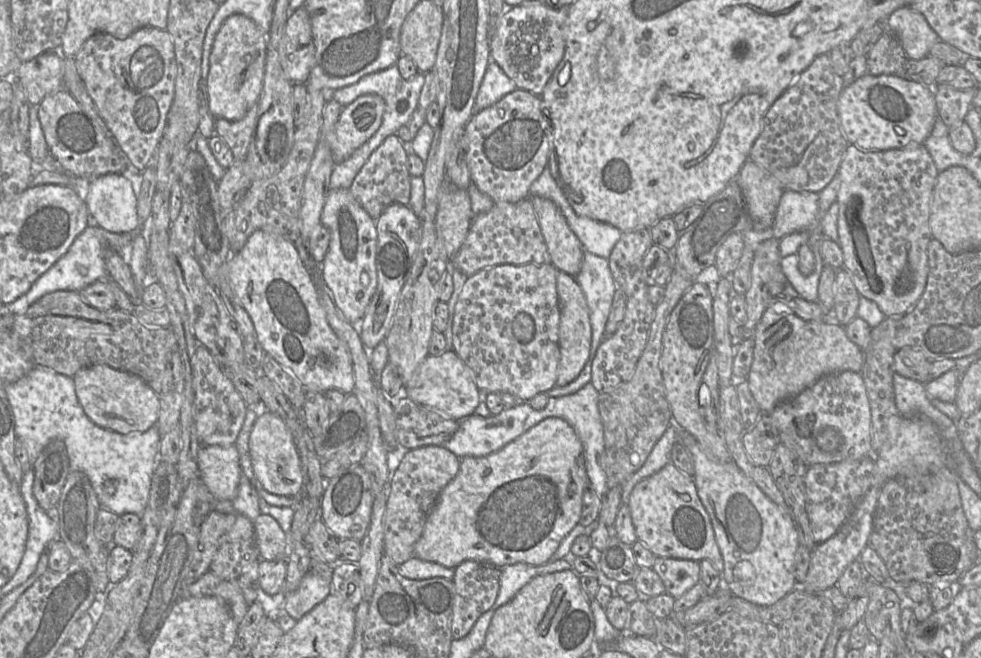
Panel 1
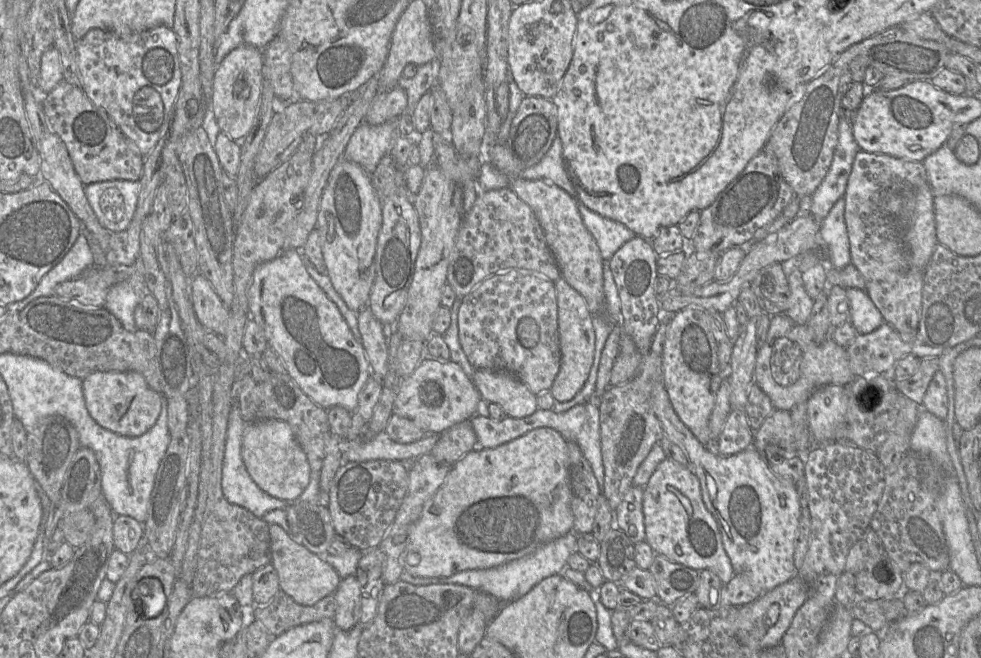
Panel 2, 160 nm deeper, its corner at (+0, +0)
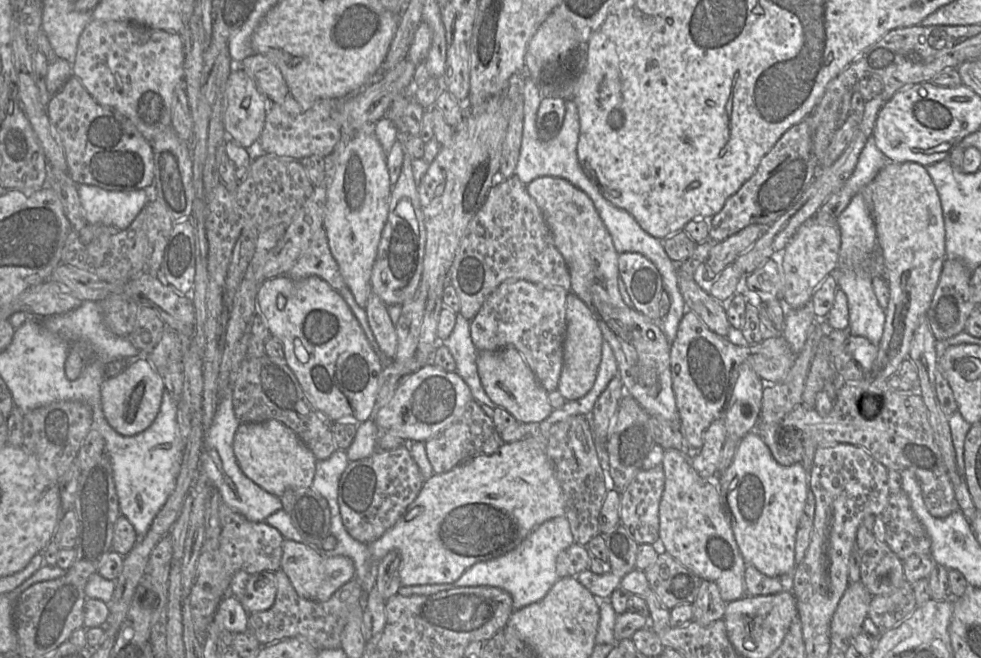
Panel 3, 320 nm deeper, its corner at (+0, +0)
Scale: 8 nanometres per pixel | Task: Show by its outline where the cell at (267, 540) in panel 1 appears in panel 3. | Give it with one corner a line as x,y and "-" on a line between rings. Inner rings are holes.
284,539
280,569
290,579
297,594
305,599
324,602
344,584
355,578
355,566
351,558
343,555
323,557
306,543

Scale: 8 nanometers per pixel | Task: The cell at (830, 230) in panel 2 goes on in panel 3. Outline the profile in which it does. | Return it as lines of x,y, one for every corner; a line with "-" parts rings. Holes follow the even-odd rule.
863,192
854,194
847,207
836,218
841,234
838,267
835,271
838,288
847,297
849,335
867,338
871,343
878,345
884,331
885,310
881,308
874,294
872,277
867,269
862,269
859,264
867,260
869,255
876,254
877,235
873,217
868,210

